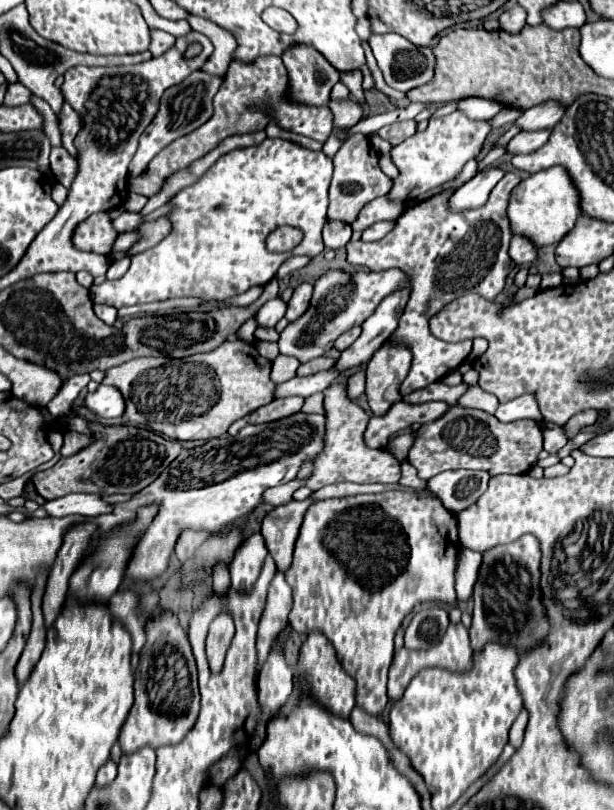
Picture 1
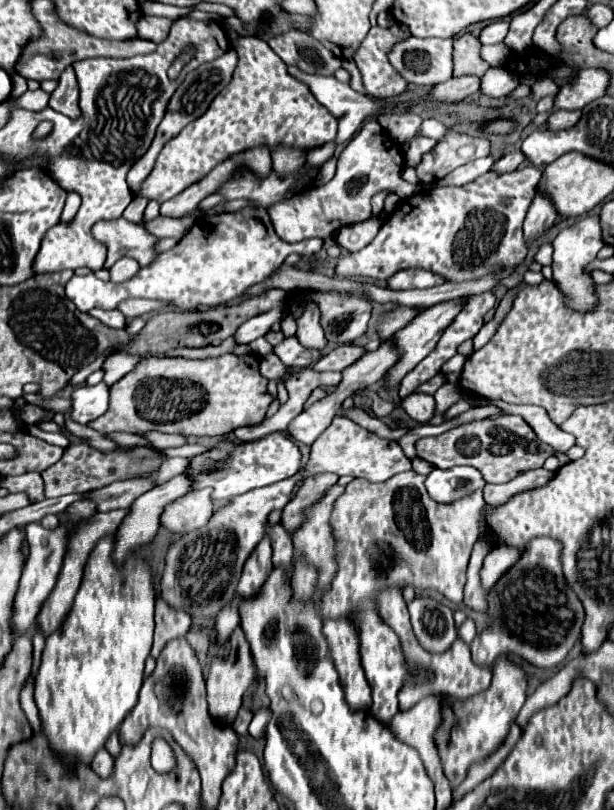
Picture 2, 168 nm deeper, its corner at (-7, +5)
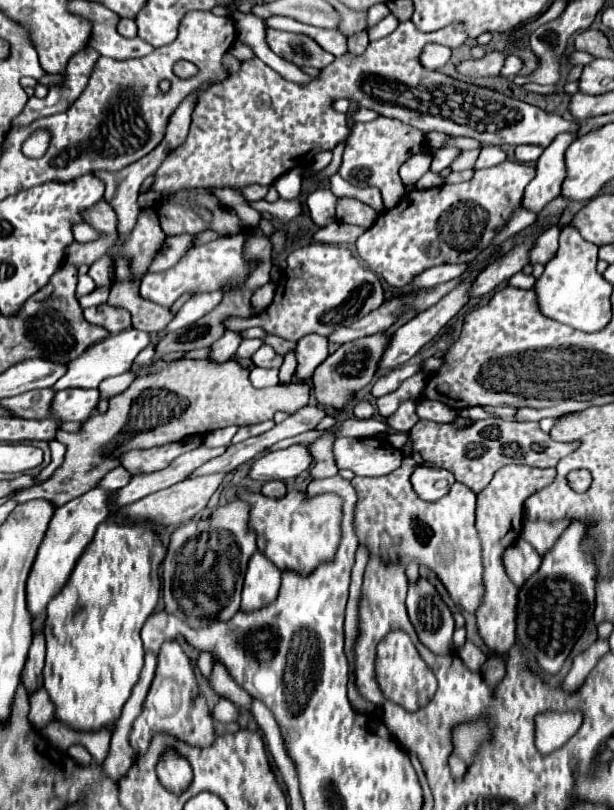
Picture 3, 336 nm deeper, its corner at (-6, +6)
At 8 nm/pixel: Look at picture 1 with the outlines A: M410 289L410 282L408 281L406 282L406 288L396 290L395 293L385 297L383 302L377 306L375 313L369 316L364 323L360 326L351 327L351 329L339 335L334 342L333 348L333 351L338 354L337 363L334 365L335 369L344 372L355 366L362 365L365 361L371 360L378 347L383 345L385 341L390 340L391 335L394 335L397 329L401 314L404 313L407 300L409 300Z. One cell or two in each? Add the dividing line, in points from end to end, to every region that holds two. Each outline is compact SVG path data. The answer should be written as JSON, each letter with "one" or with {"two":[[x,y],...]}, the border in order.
{"A":{"two":[[360,326],[361,332],[358,337],[347,348],[337,353]]}}

